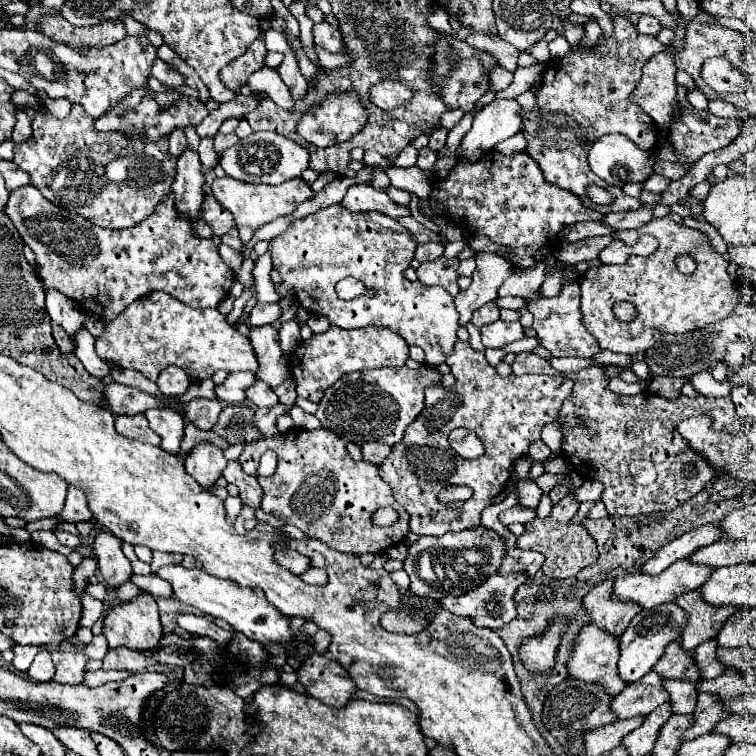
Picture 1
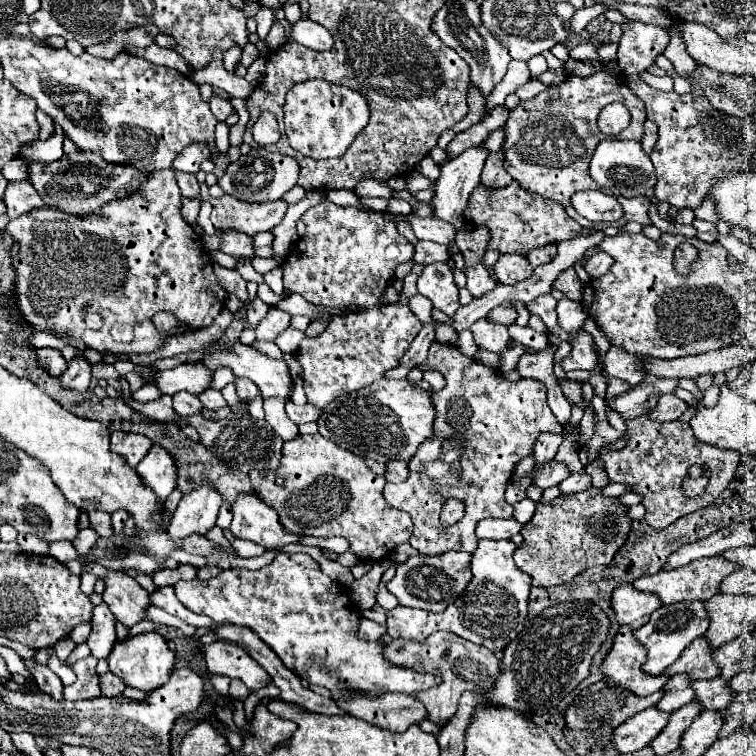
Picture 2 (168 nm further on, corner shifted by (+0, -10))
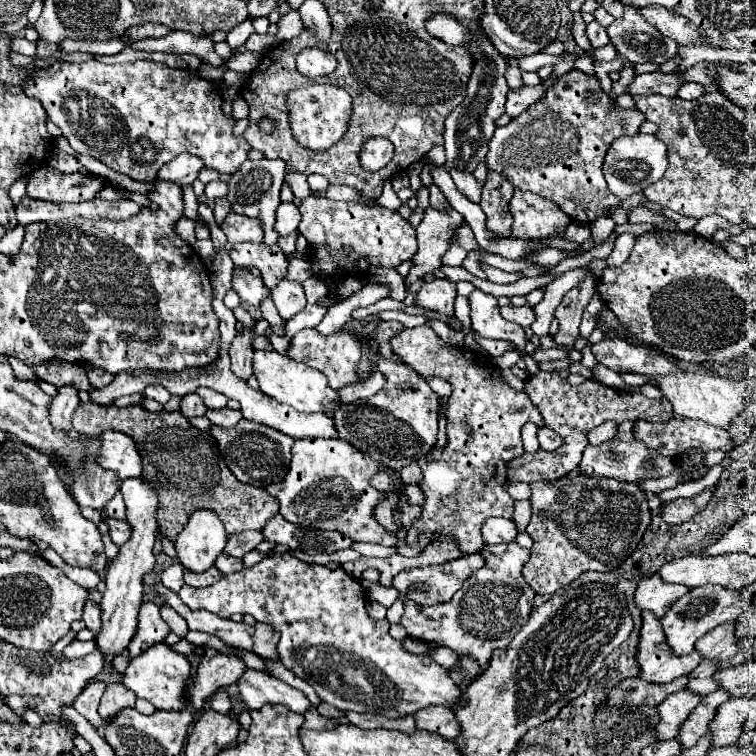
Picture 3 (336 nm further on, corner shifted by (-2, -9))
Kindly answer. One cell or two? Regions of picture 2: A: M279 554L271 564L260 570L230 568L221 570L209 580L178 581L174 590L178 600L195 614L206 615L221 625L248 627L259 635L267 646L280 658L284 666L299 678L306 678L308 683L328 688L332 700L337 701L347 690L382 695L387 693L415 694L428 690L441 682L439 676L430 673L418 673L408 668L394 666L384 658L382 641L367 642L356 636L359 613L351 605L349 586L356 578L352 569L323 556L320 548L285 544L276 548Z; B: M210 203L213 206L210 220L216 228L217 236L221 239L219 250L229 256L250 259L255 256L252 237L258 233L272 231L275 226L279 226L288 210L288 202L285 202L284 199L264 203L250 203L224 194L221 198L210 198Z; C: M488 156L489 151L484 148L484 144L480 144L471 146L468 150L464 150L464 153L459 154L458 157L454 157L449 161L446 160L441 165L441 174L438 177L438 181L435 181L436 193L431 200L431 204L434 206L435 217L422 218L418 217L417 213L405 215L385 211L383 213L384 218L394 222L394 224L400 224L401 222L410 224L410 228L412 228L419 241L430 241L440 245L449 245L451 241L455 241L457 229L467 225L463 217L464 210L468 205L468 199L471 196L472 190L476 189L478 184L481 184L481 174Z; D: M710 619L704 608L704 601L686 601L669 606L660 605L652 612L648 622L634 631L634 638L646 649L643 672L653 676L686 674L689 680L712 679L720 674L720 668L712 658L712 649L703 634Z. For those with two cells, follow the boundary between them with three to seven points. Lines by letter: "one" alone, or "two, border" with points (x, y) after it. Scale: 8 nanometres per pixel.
A: two, border (279, 554), (282, 552), (306, 552), (328, 576), (348, 587)
B: two, border (217, 231), (219, 229), (222, 231), (235, 228), (251, 237)
C: two, border (434, 217), (448, 221), (456, 229)
D: two, border (702, 637), (696, 637), (663, 674)

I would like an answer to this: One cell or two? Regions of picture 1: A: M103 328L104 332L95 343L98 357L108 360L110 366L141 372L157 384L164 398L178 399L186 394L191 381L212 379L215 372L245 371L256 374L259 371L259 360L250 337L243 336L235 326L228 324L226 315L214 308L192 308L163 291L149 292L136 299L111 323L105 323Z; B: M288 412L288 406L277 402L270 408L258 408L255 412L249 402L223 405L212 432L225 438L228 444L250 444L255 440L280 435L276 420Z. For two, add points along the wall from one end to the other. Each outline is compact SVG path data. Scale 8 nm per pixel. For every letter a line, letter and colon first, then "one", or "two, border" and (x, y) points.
A: two, border (190, 381), (176, 365), (169, 365), (159, 375), (156, 382)
B: two, border (255, 412), (254, 424), (263, 437)

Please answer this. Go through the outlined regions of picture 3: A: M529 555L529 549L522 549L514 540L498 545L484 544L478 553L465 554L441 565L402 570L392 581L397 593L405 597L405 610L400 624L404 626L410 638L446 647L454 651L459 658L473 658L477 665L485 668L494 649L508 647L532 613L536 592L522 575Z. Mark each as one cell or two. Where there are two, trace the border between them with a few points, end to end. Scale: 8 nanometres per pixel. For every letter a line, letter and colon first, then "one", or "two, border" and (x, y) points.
A: two, border (480, 552), (482, 566), (465, 580), (447, 602), (423, 605), (405, 598)

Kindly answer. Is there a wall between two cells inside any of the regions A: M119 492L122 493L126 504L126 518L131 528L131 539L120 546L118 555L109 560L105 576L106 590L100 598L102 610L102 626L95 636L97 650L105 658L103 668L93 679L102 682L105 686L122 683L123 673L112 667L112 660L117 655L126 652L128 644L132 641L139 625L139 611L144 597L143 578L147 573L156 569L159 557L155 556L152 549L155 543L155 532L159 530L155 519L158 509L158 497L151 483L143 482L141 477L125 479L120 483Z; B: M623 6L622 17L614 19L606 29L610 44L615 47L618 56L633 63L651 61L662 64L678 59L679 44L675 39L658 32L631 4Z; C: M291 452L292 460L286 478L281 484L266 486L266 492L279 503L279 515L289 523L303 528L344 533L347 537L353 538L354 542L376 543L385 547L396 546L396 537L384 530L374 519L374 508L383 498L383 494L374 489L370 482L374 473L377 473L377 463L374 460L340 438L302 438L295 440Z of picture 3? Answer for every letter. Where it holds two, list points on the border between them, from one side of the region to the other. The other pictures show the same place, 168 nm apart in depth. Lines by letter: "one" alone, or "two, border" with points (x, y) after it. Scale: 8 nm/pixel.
A: one
B: one
C: one

